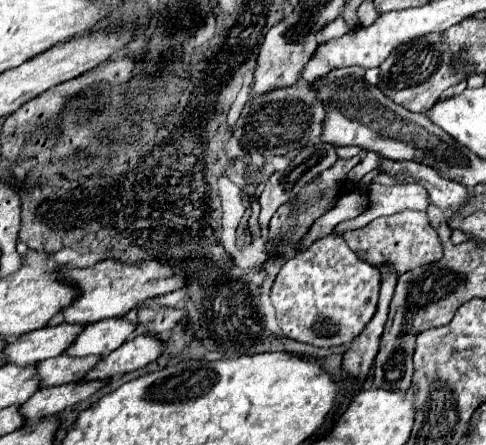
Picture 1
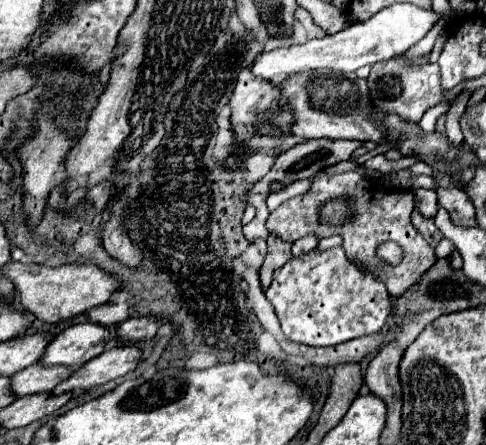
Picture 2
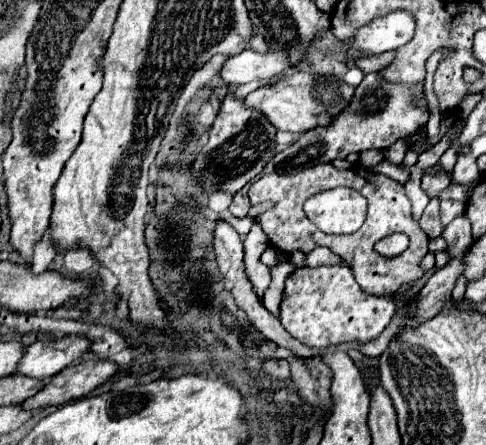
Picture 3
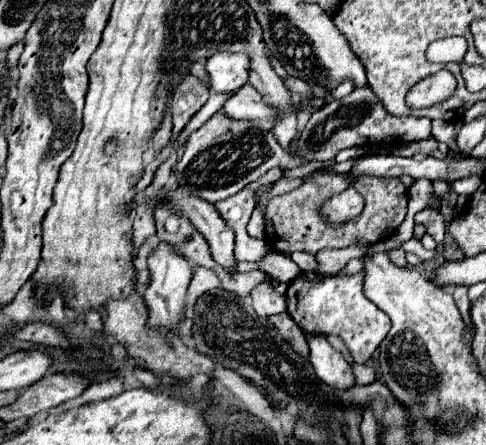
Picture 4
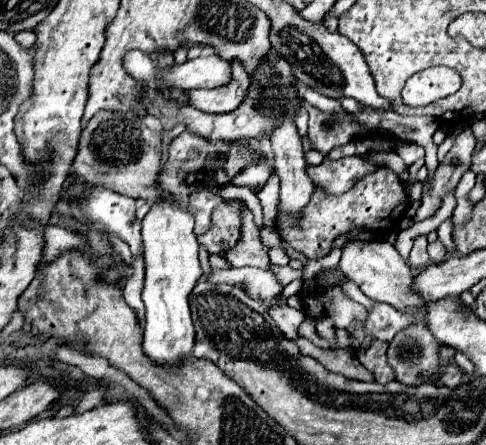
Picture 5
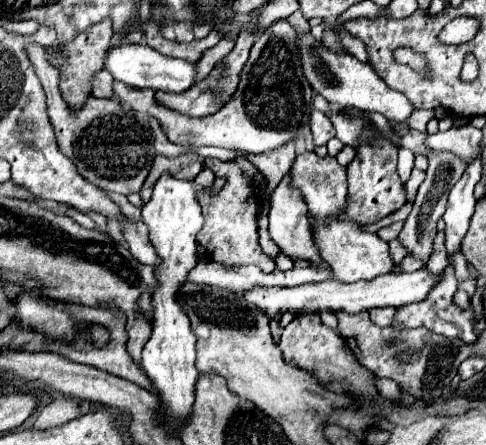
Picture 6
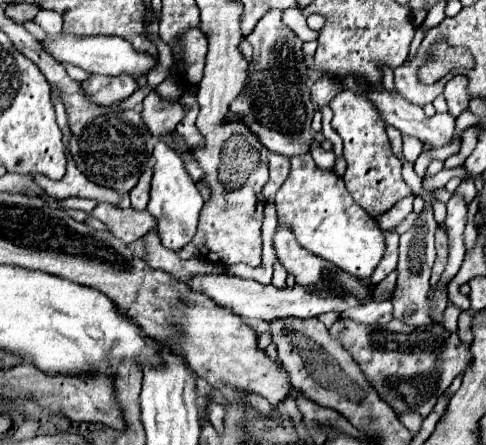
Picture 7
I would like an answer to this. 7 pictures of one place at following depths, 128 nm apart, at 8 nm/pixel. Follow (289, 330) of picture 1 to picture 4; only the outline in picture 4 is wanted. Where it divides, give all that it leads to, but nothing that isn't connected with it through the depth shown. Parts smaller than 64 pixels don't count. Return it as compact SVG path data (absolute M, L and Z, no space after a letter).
M300 274L288 284L286 300L288 300L288 314L304 332L324 336L338 334L346 342L354 362L360 364L364 364L374 354L374 350L380 346L380 342L392 328L388 314L382 312L362 294L360 274L354 276Z

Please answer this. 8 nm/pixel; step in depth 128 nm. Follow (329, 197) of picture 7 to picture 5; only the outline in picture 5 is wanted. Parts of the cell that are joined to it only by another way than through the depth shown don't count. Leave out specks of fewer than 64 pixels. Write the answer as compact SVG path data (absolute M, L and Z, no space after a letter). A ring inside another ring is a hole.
M348 156L340 160L324 160L318 166L306 166L306 172L316 188L324 190L328 196L336 196L348 192L356 180L380 166L382 164L368 162L358 156ZM352 240L342 248L342 260L338 268L344 272L346 278L356 282L360 290L376 300L386 302L392 306L398 306L402 312L420 312L424 308L424 300L410 290L412 284L412 268L402 260L402 256L396 252L396 248L390 242L364 242L364 240Z

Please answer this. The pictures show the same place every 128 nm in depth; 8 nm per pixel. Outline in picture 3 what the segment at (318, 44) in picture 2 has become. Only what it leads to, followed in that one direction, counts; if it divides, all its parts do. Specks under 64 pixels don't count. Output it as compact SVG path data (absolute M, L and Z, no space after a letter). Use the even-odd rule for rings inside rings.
M392 12L388 16L372 20L368 26L360 28L352 42L344 44L346 60L354 60L356 52L382 54L406 44L414 34L414 18L408 12ZM244 50L236 56L226 58L220 70L220 78L228 86L260 80L274 76L278 72L284 72L290 66L288 56L282 52L268 52L268 54L258 54L254 50Z

